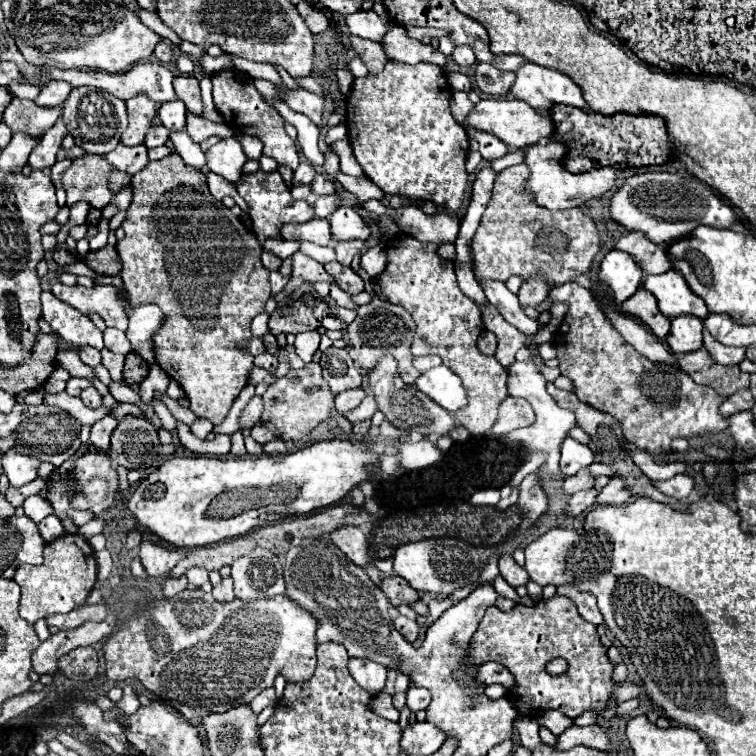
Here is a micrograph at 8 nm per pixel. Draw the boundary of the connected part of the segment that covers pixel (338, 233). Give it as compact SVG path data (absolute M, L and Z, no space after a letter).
M338 207L330 217L330 227L332 227L332 245L336 245L338 241L352 241L352 239L360 239L366 241L370 237L370 227L364 223L364 219L358 215L356 209L352 207Z

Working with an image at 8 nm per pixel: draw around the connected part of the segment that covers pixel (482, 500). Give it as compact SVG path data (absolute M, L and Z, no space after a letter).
M480 489L470 498L470 503L475 506L495 507L500 501L500 491L498 489Z

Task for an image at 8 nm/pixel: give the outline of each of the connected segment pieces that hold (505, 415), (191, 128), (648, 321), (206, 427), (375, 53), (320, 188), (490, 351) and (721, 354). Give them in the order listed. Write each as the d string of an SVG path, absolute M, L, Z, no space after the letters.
M508 397L500 405L500 417L496 421L496 427L492 427L492 433L496 437L500 437L500 435L506 435L514 429L528 427L528 425L532 425L532 421L534 421L534 413L532 413L532 407L528 405L528 401Z
M188 113L188 123L186 123L186 133L194 143L206 141L210 135L220 135L220 137L232 137L232 131L226 125L220 123L210 123L198 115Z
M638 289L628 301L624 301L620 305L620 309L624 313L636 317L644 325L648 325L652 329L652 333L660 339L664 339L670 331L670 319L660 313L660 309L656 305L656 297L652 293L648 293L646 289Z
M198 419L190 429L192 429L192 433L196 435L196 437L200 437L200 439L206 439L206 435L212 431L212 421L208 421L208 419Z
M352 37L350 47L360 53L360 59L366 63L366 67L370 69L372 75L376 75L384 69L388 57L386 57L384 47L380 43L374 43L374 41L368 41L368 39L362 39L362 37Z
M316 175L316 179L314 179L314 183L312 183L312 195L314 197L320 197L320 195L332 195L332 193L336 193L336 183L332 181L332 179L328 179L326 175Z
M486 331L484 335L480 335L480 339L478 339L478 349L480 349L484 355L494 355L494 351L496 351L496 335L490 333L490 331Z
M704 329L704 347L708 349L708 353L712 353L712 357L716 357L716 363L720 363L720 365L738 365L746 357L744 347L726 347L726 345L718 343L708 333L708 329Z

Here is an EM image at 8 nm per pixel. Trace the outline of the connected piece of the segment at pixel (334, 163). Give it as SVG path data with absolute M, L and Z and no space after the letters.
M326 149L324 157L326 157L326 163L324 163L326 175L328 175L328 177L334 177L334 175L338 173L338 155L336 155L332 149Z

